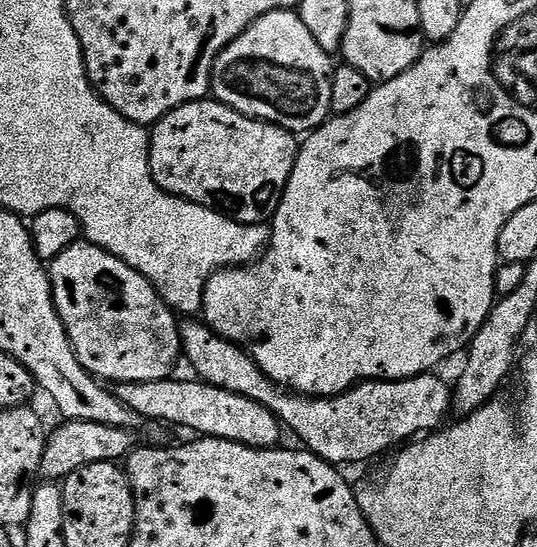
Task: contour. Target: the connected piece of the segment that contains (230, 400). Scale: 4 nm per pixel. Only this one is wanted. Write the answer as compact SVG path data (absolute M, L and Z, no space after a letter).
M168 376L161 381L122 381L115 392L128 409L143 415L149 423L178 425L181 429L190 429L193 435L227 439L252 449L271 449L280 442L277 440L283 434L283 426L267 407L200 379L173 380Z

